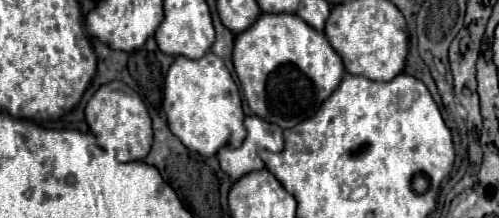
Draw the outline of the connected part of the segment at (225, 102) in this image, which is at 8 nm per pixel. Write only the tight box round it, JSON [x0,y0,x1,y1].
[162,52,246,156]

